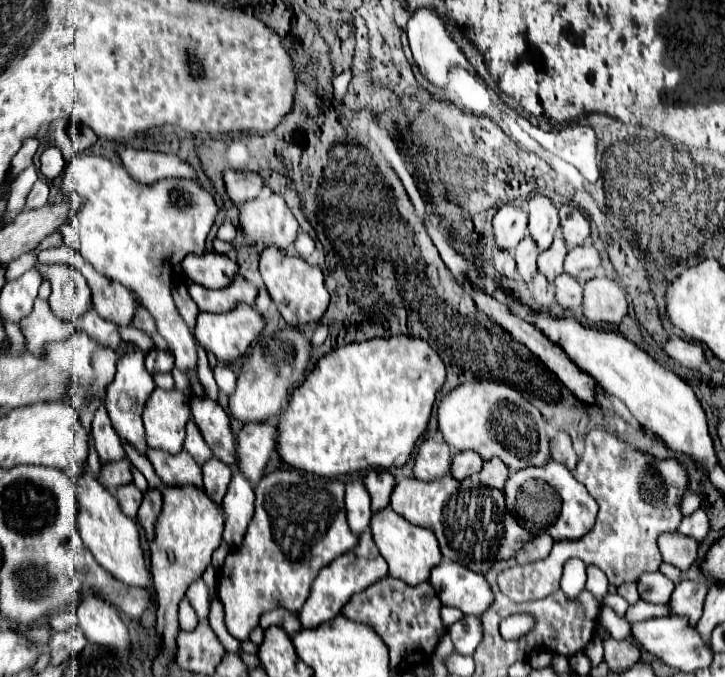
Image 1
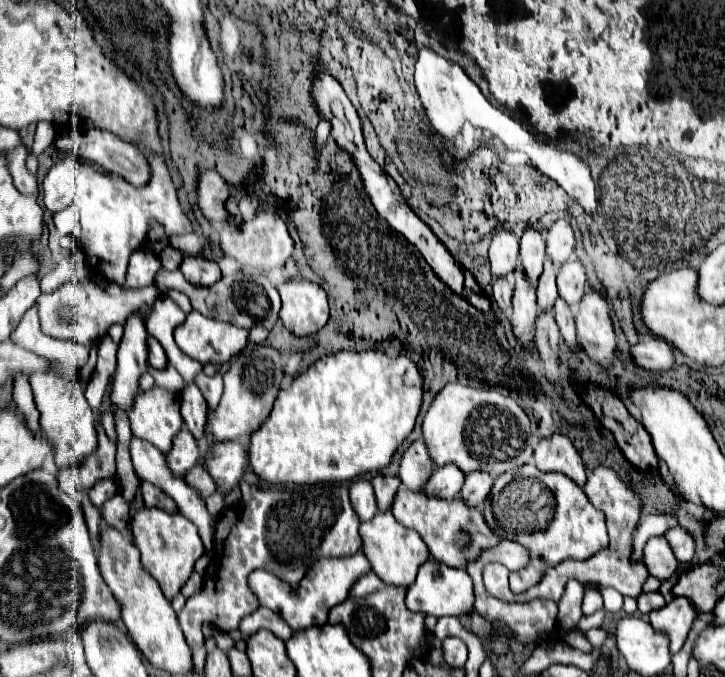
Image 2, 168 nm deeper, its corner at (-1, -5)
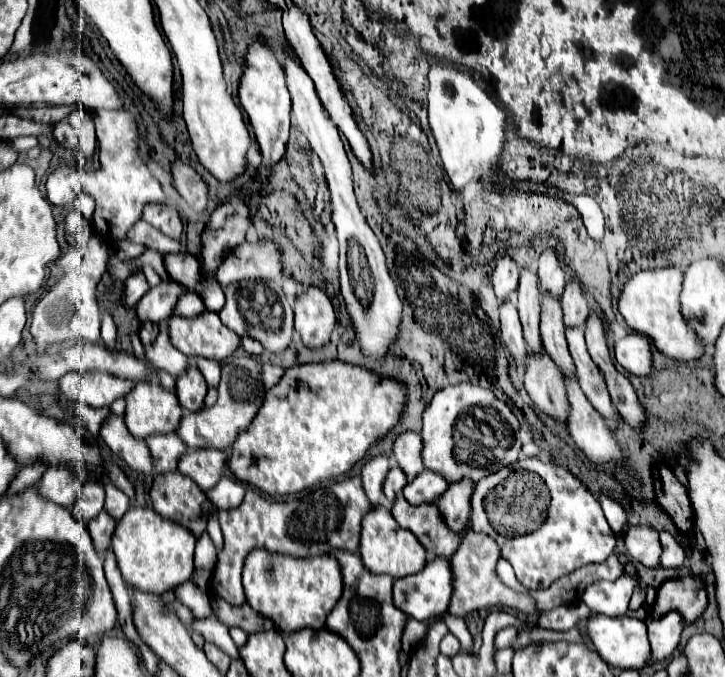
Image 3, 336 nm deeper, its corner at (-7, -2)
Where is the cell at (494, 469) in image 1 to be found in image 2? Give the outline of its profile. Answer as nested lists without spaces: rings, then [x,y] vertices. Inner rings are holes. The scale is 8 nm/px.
[[[473,472],[465,476],[465,484],[461,488],[461,500],[467,506],[479,506],[481,502],[485,502],[485,498],[489,496],[489,488],[493,486],[493,480],[487,472]]]

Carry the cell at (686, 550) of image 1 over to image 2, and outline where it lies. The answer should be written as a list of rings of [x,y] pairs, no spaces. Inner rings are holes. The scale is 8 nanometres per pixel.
[[[663,536],[647,540],[643,548],[643,562],[647,572],[659,580],[667,580],[677,570],[677,560],[673,560],[673,552],[669,544],[665,544]]]

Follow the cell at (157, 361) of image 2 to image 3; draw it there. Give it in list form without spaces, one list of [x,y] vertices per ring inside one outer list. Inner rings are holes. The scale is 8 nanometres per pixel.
[[[143,323],[143,325],[141,325],[141,329],[139,329],[139,337],[141,337],[143,345],[153,345],[153,343],[155,343],[157,333],[159,333],[157,323]]]

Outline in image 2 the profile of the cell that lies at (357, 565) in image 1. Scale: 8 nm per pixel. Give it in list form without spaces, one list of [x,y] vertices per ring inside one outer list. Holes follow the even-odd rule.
[[[357,552],[355,556],[347,556],[347,558],[319,558],[309,568],[309,572],[303,576],[303,580],[299,582],[297,594],[285,580],[277,578],[271,572],[265,572],[265,570],[251,572],[249,588],[255,594],[255,598],[259,600],[259,606],[271,608],[295,632],[295,630],[305,630],[309,626],[325,624],[329,610],[333,606],[341,604],[341,600],[345,600],[345,596],[349,594],[349,588],[357,582],[357,578],[369,570],[371,570],[369,562],[365,560],[365,556],[361,556],[361,552]]]

